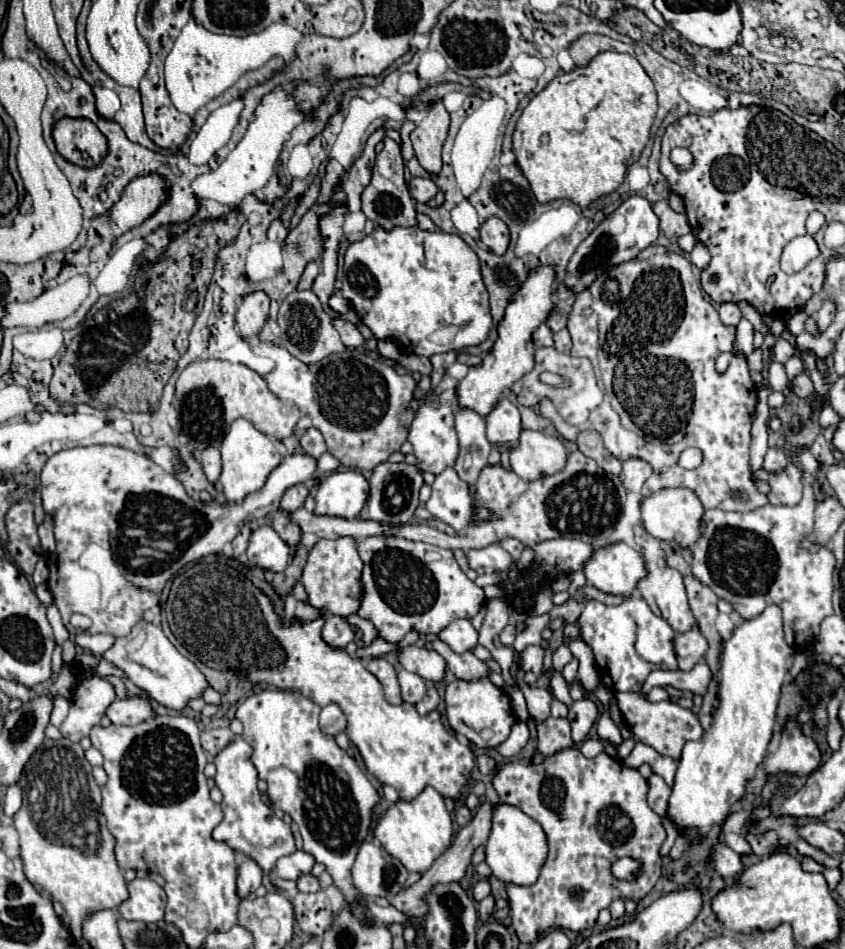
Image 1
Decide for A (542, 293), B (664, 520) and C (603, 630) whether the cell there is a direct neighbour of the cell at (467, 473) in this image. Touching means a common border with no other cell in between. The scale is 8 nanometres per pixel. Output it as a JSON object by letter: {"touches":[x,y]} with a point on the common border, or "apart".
{"A":{"touches":[471,409]},"B":"apart","C":"apart"}

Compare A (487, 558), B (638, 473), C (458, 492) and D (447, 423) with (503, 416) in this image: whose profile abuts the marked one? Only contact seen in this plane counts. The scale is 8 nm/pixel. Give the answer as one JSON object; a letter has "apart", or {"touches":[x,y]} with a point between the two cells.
{"A":"apart","B":"apart","C":"apart","D":"apart"}

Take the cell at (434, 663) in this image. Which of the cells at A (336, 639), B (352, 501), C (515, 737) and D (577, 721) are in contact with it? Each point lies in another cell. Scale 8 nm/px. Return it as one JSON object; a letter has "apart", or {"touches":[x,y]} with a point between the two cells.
{"A":"apart","B":"apart","C":"apart","D":"apart"}

